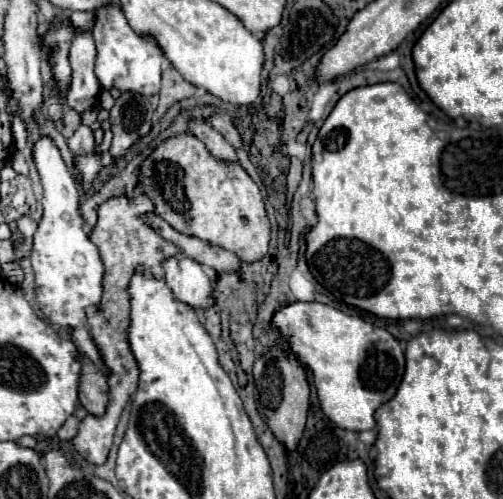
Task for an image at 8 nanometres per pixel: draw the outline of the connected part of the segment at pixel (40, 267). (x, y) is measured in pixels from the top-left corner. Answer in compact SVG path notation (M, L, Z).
M40 135L40 141L36 141L34 145L34 163L40 171L44 185L44 215L40 219L30 251L32 269L36 277L36 297L48 321L66 327L72 333L78 325L86 327L84 307L96 305L100 301L104 269L98 249L90 243L88 233L82 227L84 221L78 213L78 189L52 137Z

